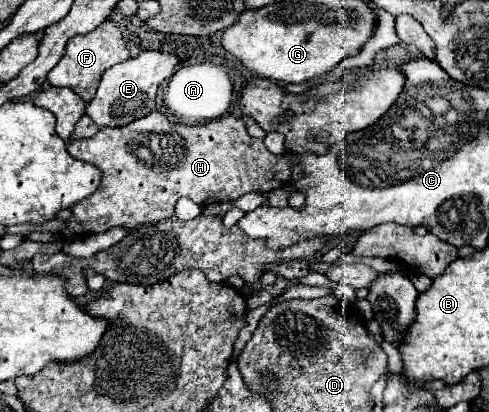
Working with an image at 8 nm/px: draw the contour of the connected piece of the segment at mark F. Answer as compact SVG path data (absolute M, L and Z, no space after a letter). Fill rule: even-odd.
M104 22L102 26L98 26L94 32L90 32L88 36L74 36L68 46L66 46L66 54L62 56L62 60L48 72L48 82L52 86L60 84L60 86L68 86L72 88L84 102L90 102L96 94L100 76L112 68L118 62L124 62L130 58L130 52L122 40L122 32L112 24L112 22Z

